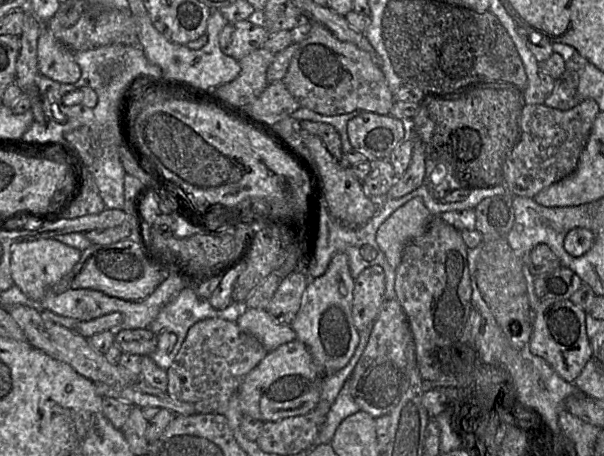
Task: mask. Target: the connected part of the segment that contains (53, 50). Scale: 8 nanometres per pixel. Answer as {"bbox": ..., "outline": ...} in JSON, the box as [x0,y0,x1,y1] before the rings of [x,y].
{"bbox":[37,27,81,84],"outline":[[[43,27],[37,44],[40,75],[62,84],[77,82],[81,76],[81,70],[75,62],[74,54]]]}

